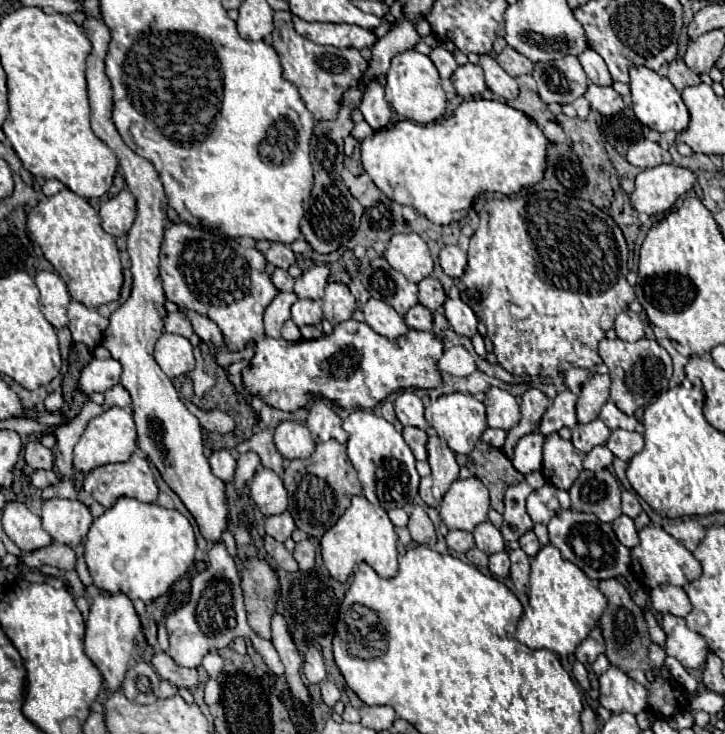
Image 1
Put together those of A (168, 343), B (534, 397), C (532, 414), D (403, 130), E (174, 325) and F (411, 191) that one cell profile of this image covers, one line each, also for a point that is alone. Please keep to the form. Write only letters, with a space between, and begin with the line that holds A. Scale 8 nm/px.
A
B C
D F
E

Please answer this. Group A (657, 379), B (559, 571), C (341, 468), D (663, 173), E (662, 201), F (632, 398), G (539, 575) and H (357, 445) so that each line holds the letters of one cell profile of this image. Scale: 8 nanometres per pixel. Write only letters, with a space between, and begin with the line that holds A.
A F
B G
C
D E
H

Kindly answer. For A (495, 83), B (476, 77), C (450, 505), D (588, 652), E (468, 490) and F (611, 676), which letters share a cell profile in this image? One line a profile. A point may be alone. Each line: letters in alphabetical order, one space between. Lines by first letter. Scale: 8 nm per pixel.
A
B
C E
D
F

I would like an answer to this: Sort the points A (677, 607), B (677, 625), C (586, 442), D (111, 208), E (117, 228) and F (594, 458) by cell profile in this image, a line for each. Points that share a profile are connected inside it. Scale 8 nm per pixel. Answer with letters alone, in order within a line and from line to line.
A
B
C
D E
F

